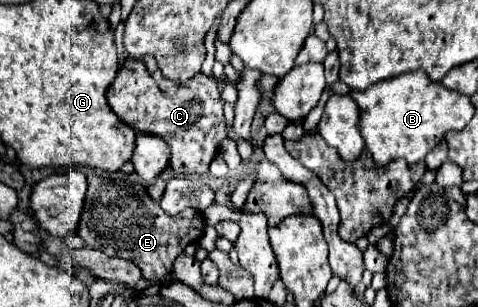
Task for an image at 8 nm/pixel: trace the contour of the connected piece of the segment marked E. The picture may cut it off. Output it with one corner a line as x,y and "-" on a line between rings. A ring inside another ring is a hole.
89,175
87,179
89,179
89,189
87,189
85,209
81,215
77,235
87,243
87,247
99,249
109,257
131,259
145,275
145,281
163,283
165,277
171,273
171,265
177,259
177,255
183,253
183,249
189,243
195,243
201,239
203,229
205,229
205,219
203,219
201,211
187,209
175,217
169,217
167,213
163,213
161,205
149,197
149,193
143,185
119,185
107,177
99,177
99,175

